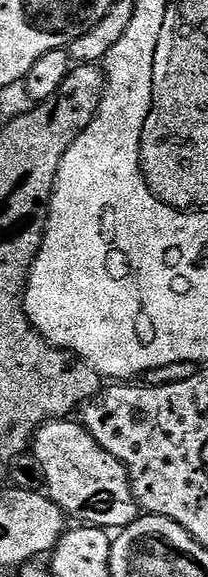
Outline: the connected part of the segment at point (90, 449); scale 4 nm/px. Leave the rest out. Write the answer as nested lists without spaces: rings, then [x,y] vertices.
[[[64,419],[45,422],[35,432],[35,439],[31,442],[29,449],[43,472],[42,484],[45,486],[47,496],[53,503],[57,503],[57,507],[63,509],[68,518],[75,520],[76,517],[79,520],[76,522],[87,527],[122,531],[141,516],[127,468],[112,453],[105,451],[105,447],[101,447],[101,443],[97,443],[97,439],[93,439],[93,435],[89,435],[89,431],[84,429],[78,420]]]

